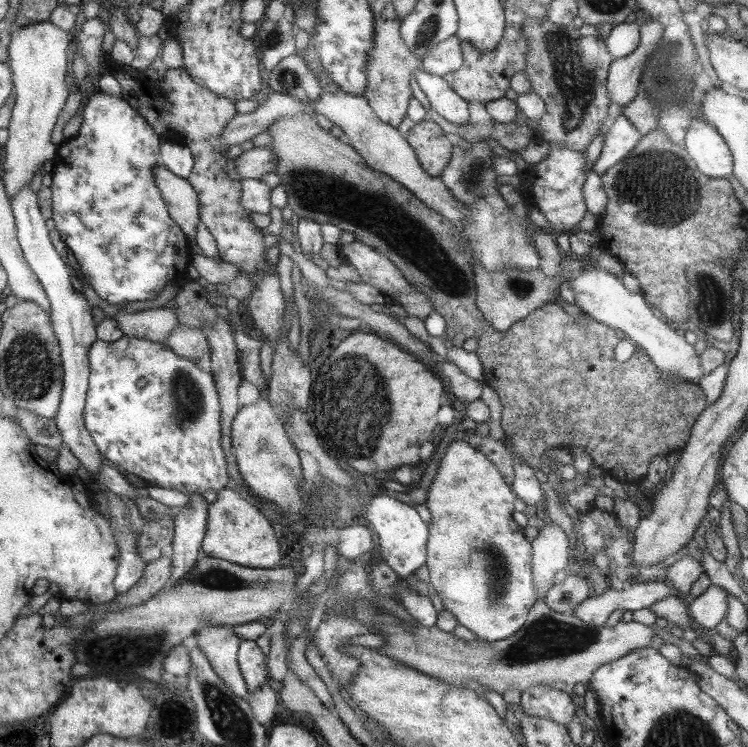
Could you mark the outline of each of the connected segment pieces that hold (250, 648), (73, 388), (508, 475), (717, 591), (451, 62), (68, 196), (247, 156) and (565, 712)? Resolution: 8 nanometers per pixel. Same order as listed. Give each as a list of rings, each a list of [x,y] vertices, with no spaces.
[[[240,640],[236,661],[239,663],[241,677],[248,687],[249,694],[263,682],[267,682],[266,657],[255,645],[255,641]]]
[[[28,184],[23,185],[11,197],[10,206],[23,258],[27,261],[31,272],[37,277],[48,298],[52,330],[55,332],[60,347],[60,359],[64,371],[63,393],[60,397],[60,407],[53,420],[55,420],[62,443],[69,448],[69,452],[79,461],[79,466],[83,467],[93,480],[92,478],[95,478],[101,469],[101,462],[104,461],[96,444],[92,442],[88,430],[85,430],[83,416],[85,398],[88,393],[89,352],[95,344],[91,310],[79,292],[75,292],[75,290],[71,292],[71,280],[69,280],[67,266],[63,264],[63,260],[59,258],[59,254],[53,250],[53,246],[49,242],[45,220],[37,206],[36,192],[33,192]]]
[[[466,433],[466,442],[475,447],[478,452],[492,460],[496,470],[500,472],[506,483],[511,484],[514,478],[512,457],[501,440],[492,440],[490,437],[481,437],[472,433]]]
[[[710,584],[701,596],[686,597],[686,604],[694,626],[713,629],[727,612],[728,591]]]
[[[455,34],[437,43],[437,46],[431,48],[428,54],[418,56],[421,62],[420,70],[437,76],[456,72],[463,63],[460,43],[460,38]]]
[[[99,91],[91,95],[83,106],[83,110],[79,112],[82,121],[78,129],[77,135],[64,140],[58,145],[57,154],[53,158],[53,166],[51,172],[46,178],[46,182],[50,187],[50,208],[52,210],[50,218],[53,220],[60,239],[64,242],[69,250],[71,250],[81,278],[84,279],[91,288],[96,292],[99,298],[105,300],[109,304],[118,305],[121,309],[126,302],[137,302],[137,300],[153,300],[157,298],[157,294],[163,290],[163,286],[173,283],[177,276],[181,276],[189,264],[189,248],[187,248],[187,240],[183,236],[184,231],[170,217],[169,210],[165,206],[164,200],[161,198],[160,190],[154,181],[154,166],[160,160],[160,141],[163,139],[158,135],[153,127],[142,117],[142,115],[127,100],[121,97],[107,95]]]
[[[253,147],[231,161],[231,170],[241,178],[259,179],[274,172],[277,157],[269,147]]]
[[[537,685],[521,692],[519,705],[521,710],[524,711],[524,714],[527,714],[528,716],[538,716],[538,718],[552,720],[565,727],[574,720],[573,714],[575,714],[576,707],[576,705],[572,704],[569,695],[559,690],[555,690],[553,687],[543,685]]]

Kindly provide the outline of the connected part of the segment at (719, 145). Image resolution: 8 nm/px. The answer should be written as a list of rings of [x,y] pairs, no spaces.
[[[701,117],[689,123],[687,134],[681,144],[701,174],[709,177],[727,178],[732,174],[732,154],[727,143],[716,128]]]

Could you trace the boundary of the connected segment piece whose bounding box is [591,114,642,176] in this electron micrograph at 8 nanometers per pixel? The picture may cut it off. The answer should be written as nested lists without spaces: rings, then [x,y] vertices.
[[[618,115],[608,128],[600,155],[591,166],[592,171],[601,176],[608,168],[625,158],[641,137],[642,134],[625,115]]]

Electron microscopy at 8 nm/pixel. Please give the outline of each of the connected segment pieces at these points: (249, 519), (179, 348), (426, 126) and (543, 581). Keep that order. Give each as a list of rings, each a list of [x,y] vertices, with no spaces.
[[[223,488],[216,492],[216,500],[206,506],[207,518],[201,549],[206,556],[246,567],[277,567],[279,544],[273,528],[259,514],[255,504],[251,506],[238,492]]]
[[[180,323],[176,324],[165,344],[177,355],[196,363],[203,363],[205,354],[210,350],[208,340],[202,331]]]
[[[431,120],[415,123],[404,137],[416,154],[421,168],[429,176],[439,177],[448,166],[453,150],[439,125]]]
[[[545,519],[545,524],[540,528],[539,534],[533,540],[532,555],[532,591],[536,598],[544,598],[546,592],[556,582],[553,578],[555,572],[564,570],[568,563],[568,552],[571,544],[571,537],[562,532],[562,528],[551,520]]]

